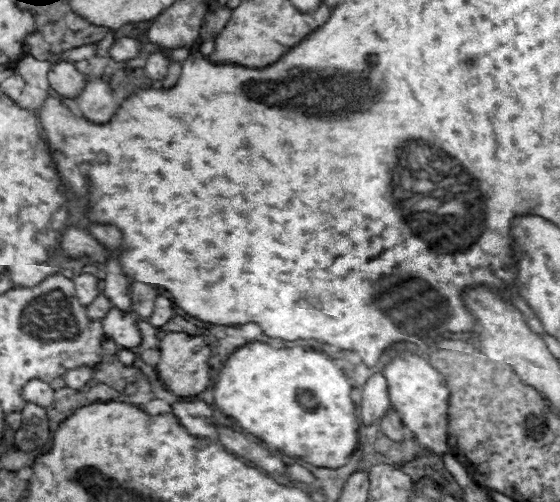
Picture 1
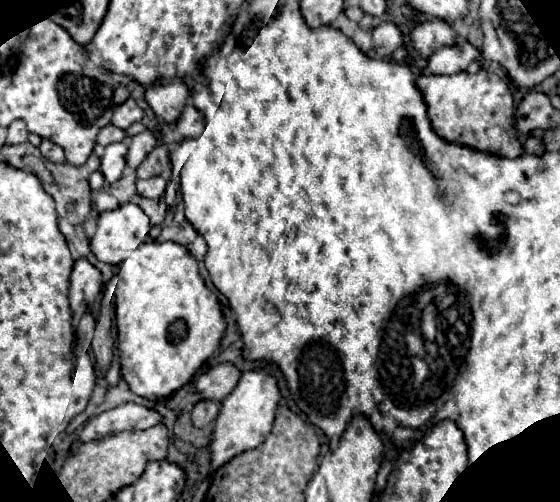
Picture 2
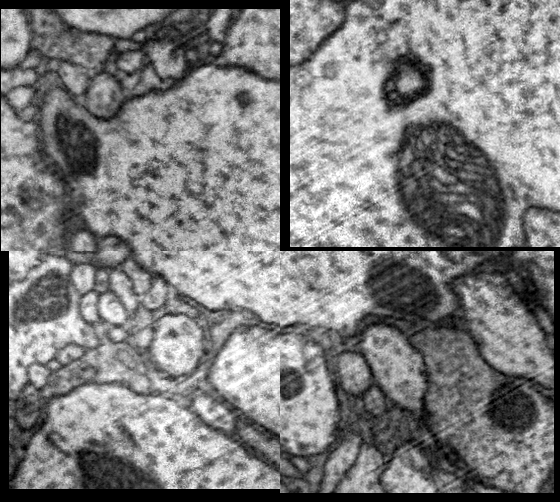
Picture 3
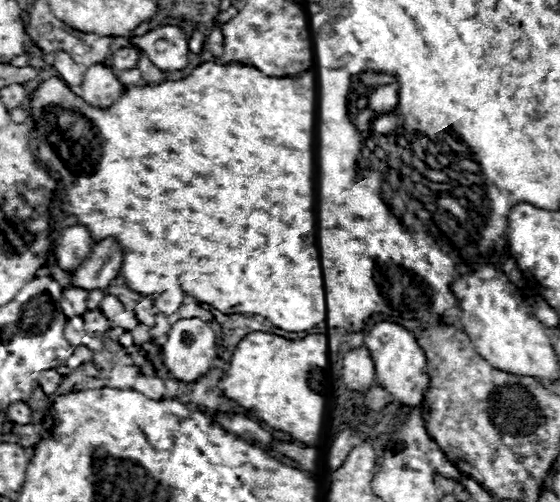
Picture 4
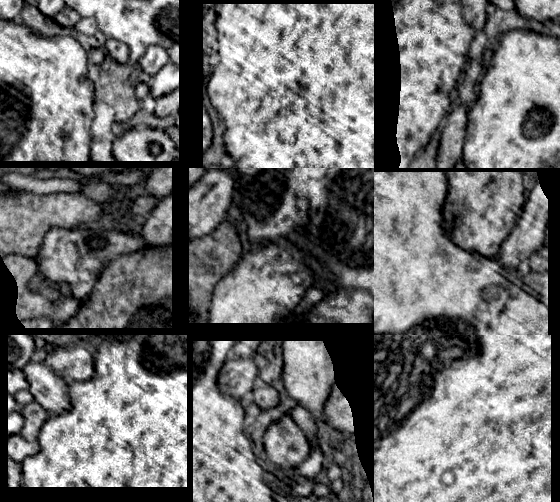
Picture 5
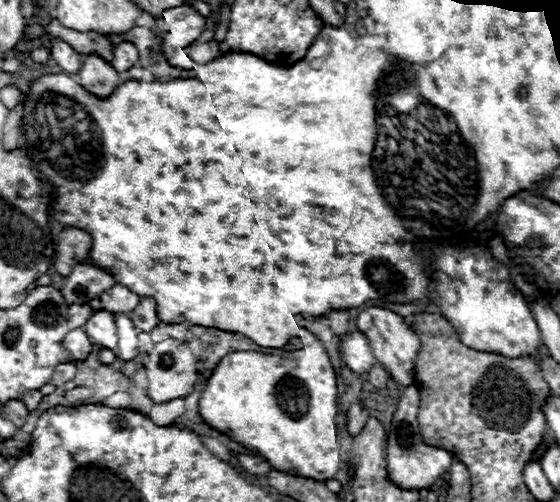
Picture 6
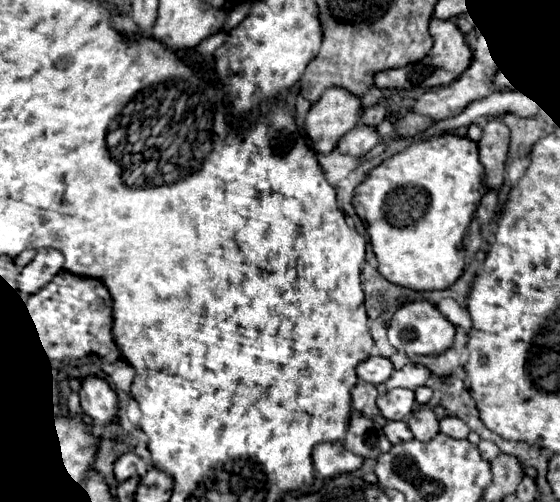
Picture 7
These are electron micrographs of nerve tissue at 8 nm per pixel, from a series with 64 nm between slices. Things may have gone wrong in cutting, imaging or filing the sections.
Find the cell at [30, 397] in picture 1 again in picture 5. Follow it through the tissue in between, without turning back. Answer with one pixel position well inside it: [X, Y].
[88, 26]

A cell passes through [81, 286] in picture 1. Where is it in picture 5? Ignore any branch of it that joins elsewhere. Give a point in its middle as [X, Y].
[14, 380]

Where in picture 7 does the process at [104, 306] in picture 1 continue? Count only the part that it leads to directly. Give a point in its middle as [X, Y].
[425, 423]

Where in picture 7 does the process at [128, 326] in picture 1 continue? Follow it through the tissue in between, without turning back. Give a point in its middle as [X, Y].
[396, 404]

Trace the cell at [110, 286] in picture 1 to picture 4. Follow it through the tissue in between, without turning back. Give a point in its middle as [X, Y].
[112, 306]

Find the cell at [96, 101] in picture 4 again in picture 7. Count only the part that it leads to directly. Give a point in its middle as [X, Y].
[155, 490]

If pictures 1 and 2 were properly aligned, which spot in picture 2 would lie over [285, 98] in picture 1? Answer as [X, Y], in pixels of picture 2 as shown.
[423, 168]

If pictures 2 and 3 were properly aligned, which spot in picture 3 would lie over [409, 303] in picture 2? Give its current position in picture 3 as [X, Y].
[411, 182]

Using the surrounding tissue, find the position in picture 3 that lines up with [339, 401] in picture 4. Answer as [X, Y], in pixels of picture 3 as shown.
[341, 397]

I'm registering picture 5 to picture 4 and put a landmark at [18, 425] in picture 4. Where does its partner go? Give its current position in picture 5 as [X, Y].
[37, 5]

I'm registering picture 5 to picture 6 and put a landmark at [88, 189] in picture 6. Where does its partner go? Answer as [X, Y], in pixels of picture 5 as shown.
[133, 364]

